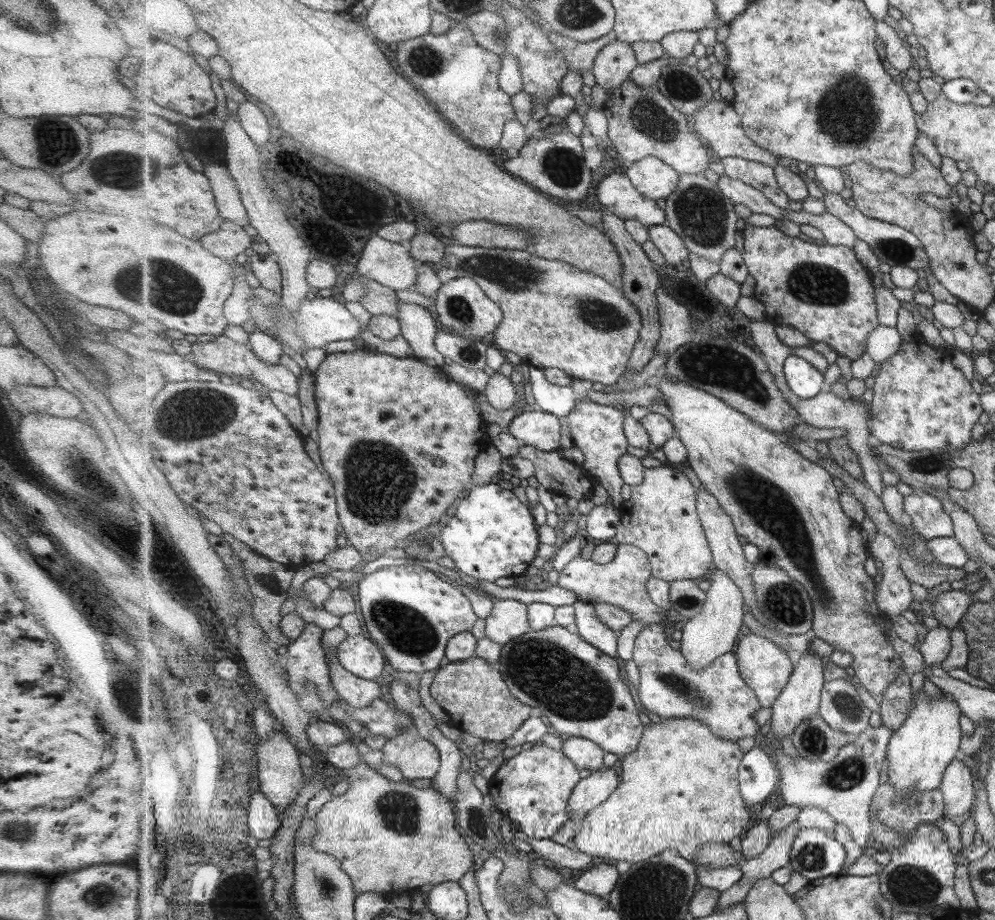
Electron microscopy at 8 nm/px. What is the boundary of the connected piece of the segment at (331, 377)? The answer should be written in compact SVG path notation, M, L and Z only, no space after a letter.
M362 348L361 350L349 351L349 352L336 352L331 353L328 357L323 361L319 370L317 370L314 374L315 379L315 396L318 401L319 406L319 418L320 425L318 428L319 432L319 441L320 444L320 453L322 456L322 460L329 473L329 479L333 482L334 487L336 488L336 496L338 503L338 514L340 515L340 525L342 526L343 531L345 532L345 538L348 540L348 544L353 544L355 549L359 551L363 555L363 563L373 562L375 558L379 558L379 556L384 556L384 552L389 550L393 550L393 548L397 549L397 544L401 542L401 540L405 540L409 535L417 535L420 533L421 528L425 528L426 526L431 526L431 524L437 524L441 518L449 517L449 515L453 512L455 507L458 505L458 502L462 499L462 497L468 492L471 487L471 476L473 476L473 472L475 472L475 460L477 460L477 454L481 448L483 448L488 442L486 440L486 430L489 425L487 425L479 416L479 412L475 410L475 393L478 391L473 390L471 388L467 388L451 379L443 368L441 367L433 367L425 364L422 360L419 360L414 357L403 357L396 358L395 356L389 354L381 354L373 349Z

